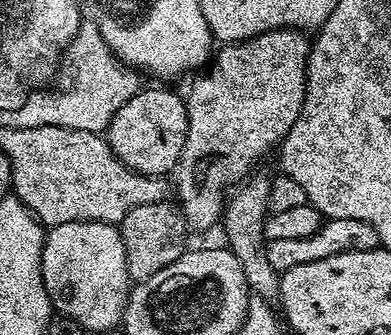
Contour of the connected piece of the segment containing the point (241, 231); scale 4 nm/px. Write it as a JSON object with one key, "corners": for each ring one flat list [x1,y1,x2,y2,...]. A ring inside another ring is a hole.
{"corners":[[255,175,245,178,227,196,222,216,222,228,224,227,224,235,228,238,226,240,228,250,234,253,234,257,238,257,242,265,249,292,257,299,276,305,280,301,281,272,276,271,274,265,270,265,270,261,266,258,264,237,264,220,269,214,268,188,270,183,267,178,264,180,262,176]]}

